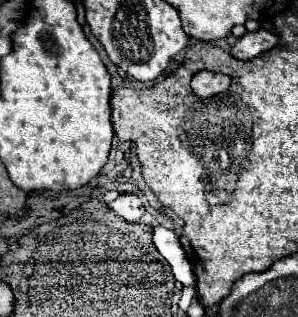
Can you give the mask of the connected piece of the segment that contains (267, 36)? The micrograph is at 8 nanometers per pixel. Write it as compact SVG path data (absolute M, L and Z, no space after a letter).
M259 29L255 33L245 33L241 39L237 39L237 43L231 47L231 55L235 59L247 61L253 59L265 51L269 51L273 45L277 45L277 35L267 31L267 29Z

